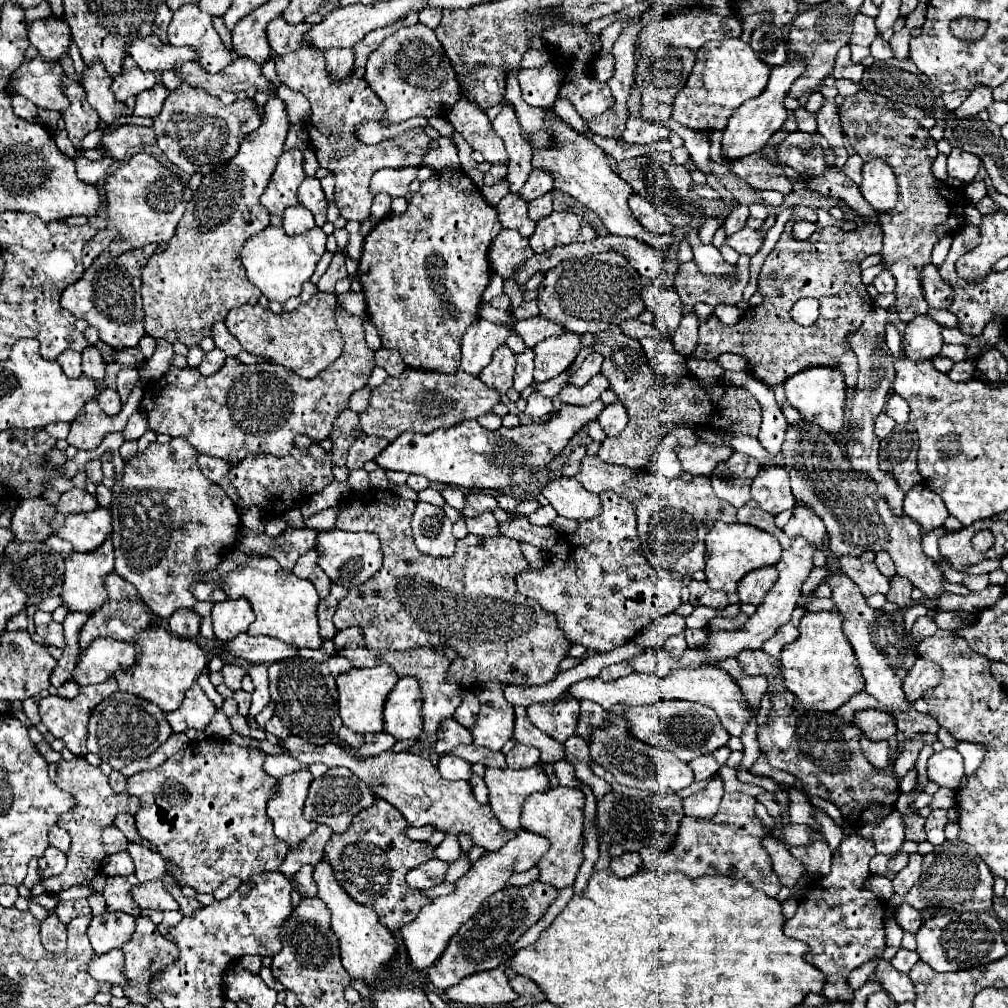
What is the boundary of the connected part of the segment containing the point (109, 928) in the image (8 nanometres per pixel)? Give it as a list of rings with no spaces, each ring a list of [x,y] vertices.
[[[103,912],[91,918],[89,940],[97,956],[107,954],[113,948],[121,948],[135,930],[135,918],[125,912]]]

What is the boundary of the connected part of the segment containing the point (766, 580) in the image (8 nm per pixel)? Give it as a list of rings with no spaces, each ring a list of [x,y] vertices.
[[[767,566],[767,570],[755,570],[753,574],[741,578],[737,590],[739,600],[743,604],[759,606],[775,582],[777,582],[777,570],[773,566]]]

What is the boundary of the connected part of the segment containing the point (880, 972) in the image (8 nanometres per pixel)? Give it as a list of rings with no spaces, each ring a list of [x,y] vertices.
[[[879,962],[873,978],[883,984],[883,990],[889,992],[891,998],[897,1004],[901,1004],[901,1002],[915,1002],[917,992],[913,988],[911,978],[905,976],[905,974],[897,974],[889,962]]]

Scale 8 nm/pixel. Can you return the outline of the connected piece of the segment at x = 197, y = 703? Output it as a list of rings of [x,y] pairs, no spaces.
[[[195,682],[187,690],[183,704],[173,714],[167,714],[167,722],[171,724],[173,732],[187,732],[189,728],[205,730],[215,710],[215,704],[205,696],[201,686]]]

